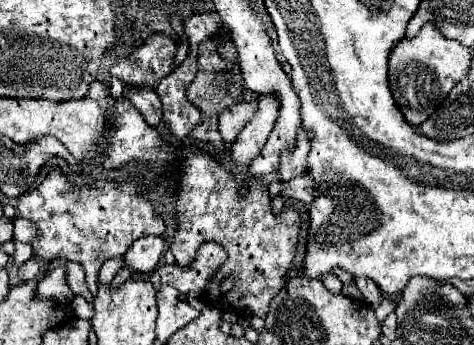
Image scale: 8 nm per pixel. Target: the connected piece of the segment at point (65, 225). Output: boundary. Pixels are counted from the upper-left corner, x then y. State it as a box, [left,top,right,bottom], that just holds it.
[18,172,166,294]

